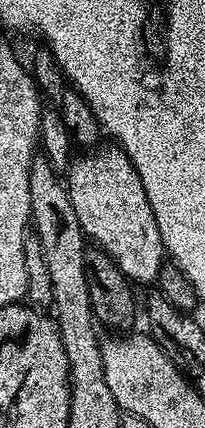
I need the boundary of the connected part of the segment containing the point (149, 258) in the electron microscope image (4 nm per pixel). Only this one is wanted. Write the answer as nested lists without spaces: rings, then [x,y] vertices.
[[[105,143],[100,144],[98,147],[79,155],[83,157],[76,156],[71,162],[71,168],[68,169],[65,174],[67,194],[73,203],[73,211],[77,211],[77,219],[83,228],[84,238],[86,238],[88,242],[96,241],[94,244],[111,257],[112,263],[123,272],[124,276],[126,276],[130,282],[138,283],[138,281],[155,281],[159,277],[159,272],[163,269],[165,250],[163,248],[163,240],[161,239],[161,231],[157,231],[157,219],[153,219],[153,207],[149,207],[149,197],[145,195],[145,185],[141,183],[141,177],[137,175],[137,171],[133,167],[133,163],[129,157],[125,155],[125,151],[114,143],[106,144],[107,145],[105,145]]]

